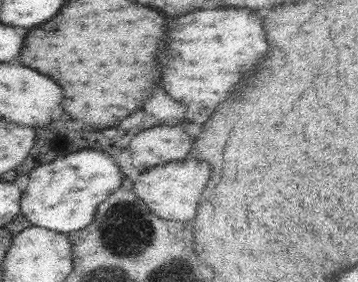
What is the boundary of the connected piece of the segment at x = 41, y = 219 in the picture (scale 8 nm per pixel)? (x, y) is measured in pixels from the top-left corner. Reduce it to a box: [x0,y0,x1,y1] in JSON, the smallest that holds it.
[21,149,123,235]

